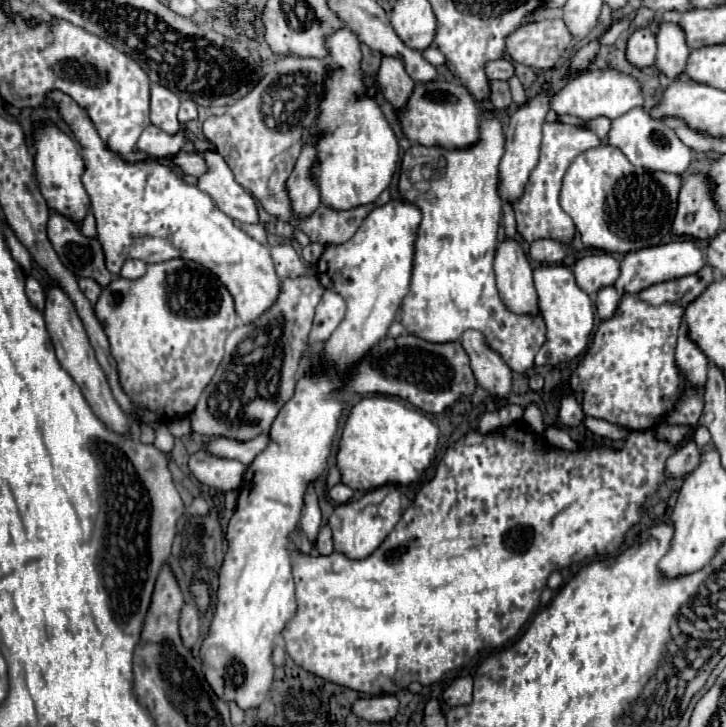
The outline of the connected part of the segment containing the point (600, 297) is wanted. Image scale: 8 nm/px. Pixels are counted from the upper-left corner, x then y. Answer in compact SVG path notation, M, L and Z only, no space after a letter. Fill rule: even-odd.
M605 287L605 289L601 289L601 291L597 293L597 301L595 301L595 305L597 305L597 309L599 309L599 317L601 317L601 319L609 319L609 317L615 313L619 301L621 301L621 295L615 291L615 287Z

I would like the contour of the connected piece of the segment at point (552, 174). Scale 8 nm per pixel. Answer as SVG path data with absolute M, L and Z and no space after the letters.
M553 121L553 123L543 125L543 141L541 141L539 163L531 171L525 193L513 203L513 211L515 211L515 219L517 219L517 233L527 243L533 243L533 241L545 237L545 239L559 241L561 245L571 245L573 235L575 235L575 225L571 221L571 217L559 205L561 179L563 179L567 167L573 163L573 159L579 153L583 153L591 147L597 147L599 143L601 143L599 137L593 131L589 131L587 127L565 125L561 121Z

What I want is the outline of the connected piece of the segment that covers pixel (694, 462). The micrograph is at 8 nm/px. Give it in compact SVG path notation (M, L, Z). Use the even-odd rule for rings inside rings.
M689 441L683 449L679 449L675 455L667 459L665 473L669 477L683 477L691 473L699 465L699 461L701 461L701 451L697 449L695 441Z

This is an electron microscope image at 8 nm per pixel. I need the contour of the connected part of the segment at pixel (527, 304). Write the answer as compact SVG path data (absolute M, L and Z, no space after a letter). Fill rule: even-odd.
M505 239L495 253L497 289L505 307L517 315L539 315L533 269L515 239Z

